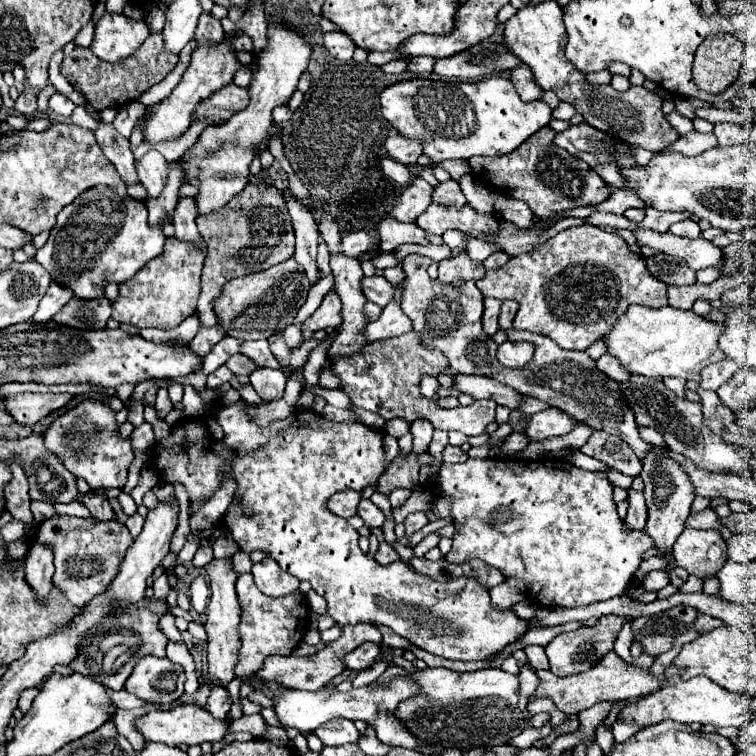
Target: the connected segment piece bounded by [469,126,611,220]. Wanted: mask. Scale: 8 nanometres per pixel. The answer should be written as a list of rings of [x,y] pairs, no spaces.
[[[545,126],[529,136],[529,140],[525,140],[517,150],[493,158],[469,158],[469,164],[475,176],[483,176],[489,184],[503,190],[507,196],[523,200],[541,220],[551,218],[555,212],[565,212],[607,200],[611,196],[611,186],[583,160],[555,146],[553,138],[555,130]]]

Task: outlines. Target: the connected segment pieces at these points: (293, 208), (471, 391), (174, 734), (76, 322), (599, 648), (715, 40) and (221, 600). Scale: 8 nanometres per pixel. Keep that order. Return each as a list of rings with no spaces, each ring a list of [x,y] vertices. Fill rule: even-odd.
[[[287,198],[287,208],[293,220],[293,230],[295,230],[295,260],[299,264],[307,264],[307,278],[311,280],[311,284],[315,284],[319,280],[319,272],[315,266],[315,256],[317,256],[317,246],[319,246],[319,228],[317,222],[313,218],[313,214],[305,208],[305,204],[301,204],[295,198]]]
[[[455,374],[451,388],[457,390],[457,392],[463,392],[463,394],[469,394],[475,400],[479,400],[479,398],[495,400],[497,404],[503,404],[503,406],[507,406],[511,410],[517,408],[519,400],[521,400],[519,392],[515,392],[513,388],[507,388],[505,384],[501,384],[501,382],[493,380],[493,378],[487,378],[487,376]]]
[[[179,706],[179,708],[167,710],[167,712],[149,712],[147,716],[137,720],[137,728],[145,736],[145,740],[163,742],[167,746],[179,746],[179,744],[193,746],[193,744],[201,744],[205,740],[207,742],[223,740],[227,734],[231,734],[229,720],[231,720],[231,716],[223,718],[223,720],[211,718],[211,714],[201,706]]]
[[[69,300],[65,308],[53,316],[57,324],[65,324],[79,330],[101,330],[111,316],[111,302],[101,300]]]
[[[603,616],[597,622],[597,626],[593,626],[593,628],[581,626],[579,630],[573,630],[573,632],[565,632],[565,634],[555,636],[551,640],[551,644],[545,646],[549,664],[551,664],[549,670],[555,676],[571,676],[571,674],[581,674],[581,672],[591,670],[607,652],[613,650],[613,642],[617,638],[617,632],[621,630],[623,620],[625,620],[623,616]]]
[[[709,34],[695,52],[692,68],[695,84],[709,94],[721,94],[737,80],[741,64],[743,44],[737,36]]]
[[[211,560],[205,566],[205,572],[209,576],[209,586],[211,586],[211,600],[209,606],[205,610],[207,614],[207,622],[205,622],[205,630],[207,630],[207,662],[209,662],[209,674],[213,676],[213,680],[217,680],[219,684],[229,684],[235,674],[233,674],[233,664],[239,652],[239,642],[237,642],[237,624],[239,624],[239,602],[237,602],[237,594],[235,594],[235,580],[237,574],[231,570],[231,562],[229,560]]]

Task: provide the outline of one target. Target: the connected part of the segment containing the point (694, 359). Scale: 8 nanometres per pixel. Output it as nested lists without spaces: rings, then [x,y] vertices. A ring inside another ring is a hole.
[[[631,306],[625,316],[621,316],[621,320],[611,328],[611,334],[603,340],[607,342],[607,352],[619,358],[631,374],[700,380],[701,368],[725,358],[725,354],[719,350],[719,336],[723,330],[725,324],[697,316],[693,310],[677,310],[671,306],[655,310],[645,306]]]

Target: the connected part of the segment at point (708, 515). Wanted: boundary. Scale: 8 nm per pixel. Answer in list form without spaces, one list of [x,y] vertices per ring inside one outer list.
[[[705,508],[705,510],[697,512],[697,514],[691,514],[689,520],[687,520],[687,526],[689,526],[689,528],[715,528],[717,532],[727,530],[727,528],[723,526],[721,518],[719,518],[711,508]]]

